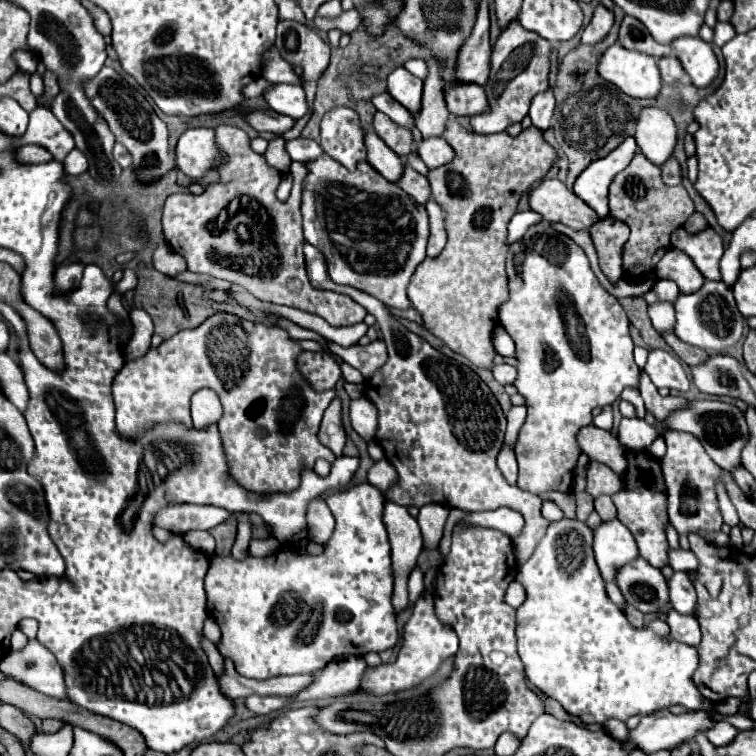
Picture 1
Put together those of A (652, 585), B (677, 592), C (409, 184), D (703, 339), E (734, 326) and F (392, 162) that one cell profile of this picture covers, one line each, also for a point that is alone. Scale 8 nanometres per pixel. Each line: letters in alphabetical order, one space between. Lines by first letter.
A
B
C
D E
F

